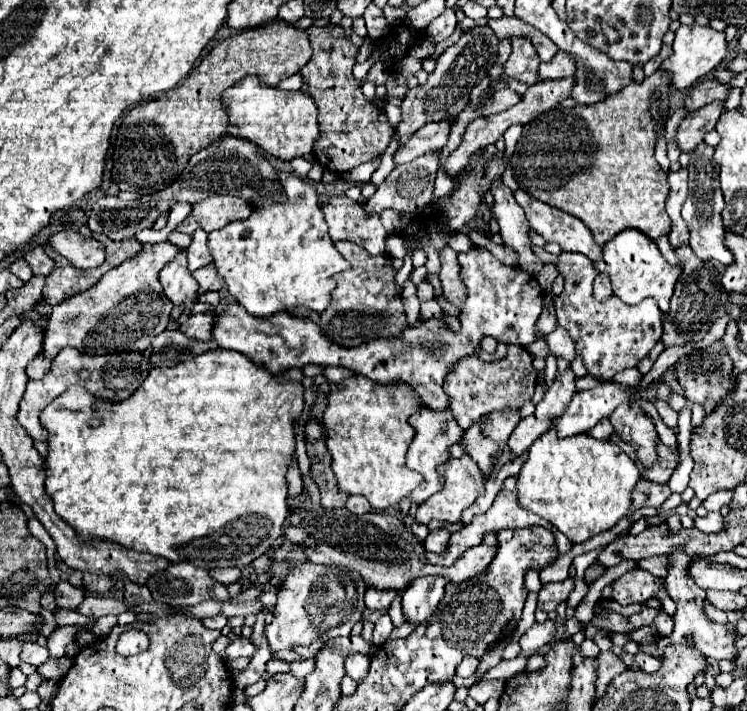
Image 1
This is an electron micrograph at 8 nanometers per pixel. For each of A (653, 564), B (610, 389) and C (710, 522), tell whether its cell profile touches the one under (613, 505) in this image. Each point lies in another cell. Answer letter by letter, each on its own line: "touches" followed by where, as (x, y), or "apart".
A: apart
B: touches (568, 436)
C: apart

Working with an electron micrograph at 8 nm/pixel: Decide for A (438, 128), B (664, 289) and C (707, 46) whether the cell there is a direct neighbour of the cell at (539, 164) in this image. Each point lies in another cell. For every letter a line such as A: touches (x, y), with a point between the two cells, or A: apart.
A: apart
B: touches (633, 228)
C: touches (667, 76)

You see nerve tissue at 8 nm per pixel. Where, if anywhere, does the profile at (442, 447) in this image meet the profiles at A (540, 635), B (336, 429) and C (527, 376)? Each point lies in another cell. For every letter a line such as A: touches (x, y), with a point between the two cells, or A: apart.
A: apart
B: touches (409, 447)
C: touches (455, 418)

